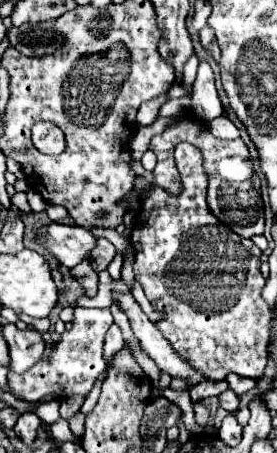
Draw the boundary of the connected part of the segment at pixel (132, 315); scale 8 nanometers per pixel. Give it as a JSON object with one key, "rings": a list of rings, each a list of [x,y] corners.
{"rings":[[[113,293],[113,301],[121,303],[121,309],[127,313],[131,321],[131,329],[141,343],[141,349],[159,365],[161,371],[169,373],[171,377],[183,379],[189,387],[205,383],[205,377],[201,375],[201,371],[195,371],[195,367],[187,363],[187,359],[181,359],[177,351],[169,347],[169,343],[163,339],[155,323],[147,319],[147,315],[141,311],[139,303],[133,299],[131,293]]]}

